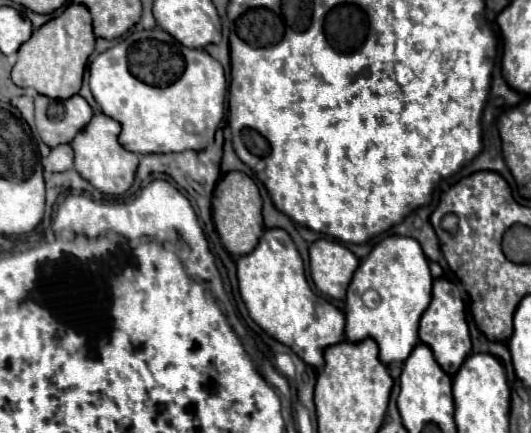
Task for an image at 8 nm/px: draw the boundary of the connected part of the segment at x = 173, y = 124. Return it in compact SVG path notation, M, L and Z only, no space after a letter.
M153 28L149 32L131 32L117 46L97 56L91 62L89 74L89 86L95 102L99 104L103 114L111 116L121 124L123 130L119 134L119 144L129 152L167 154L185 150L205 150L211 144L215 130L223 118L223 104L227 92L223 66L215 58L211 58L203 48L185 48L177 44L177 40L173 40L173 36L169 36L161 28Z

